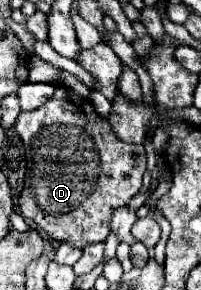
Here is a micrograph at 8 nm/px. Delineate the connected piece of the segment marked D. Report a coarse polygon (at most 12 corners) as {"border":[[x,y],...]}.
{"border":[[66,87],[20,113],[22,217],[80,249],[142,189],[144,147]]}

